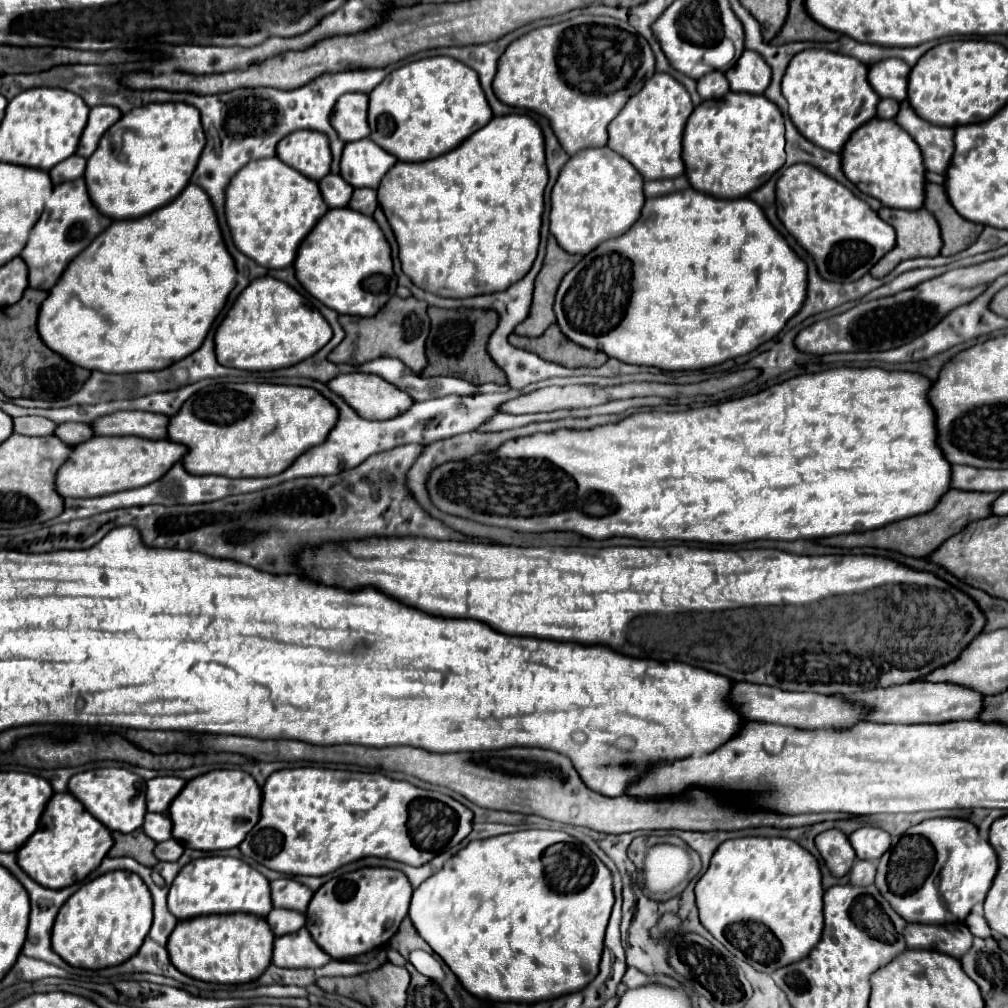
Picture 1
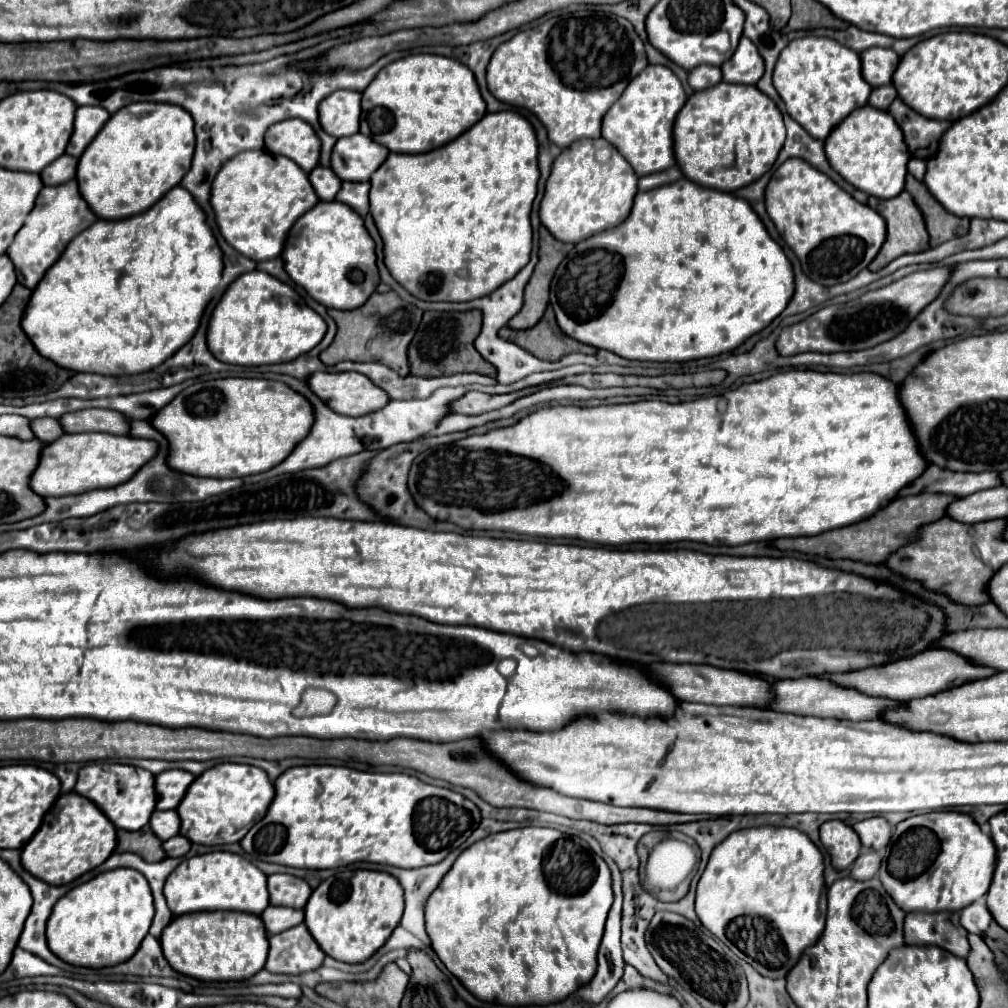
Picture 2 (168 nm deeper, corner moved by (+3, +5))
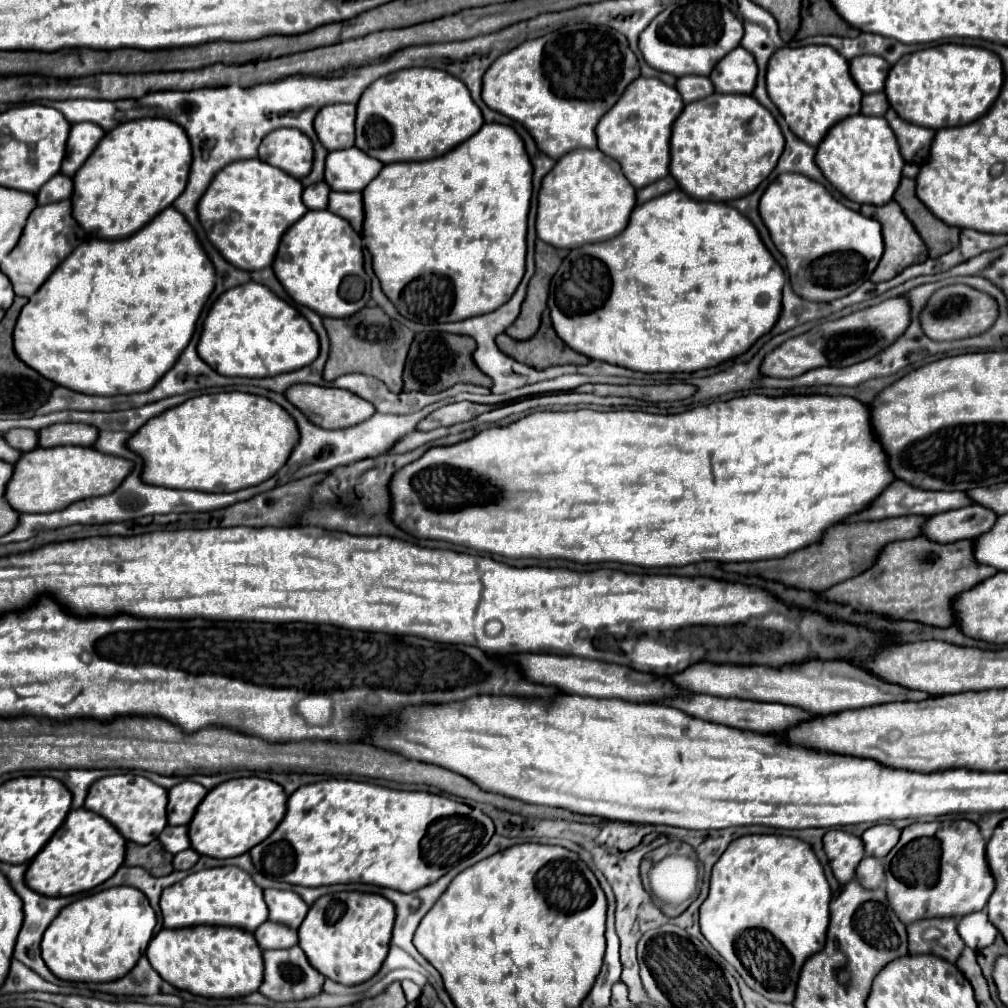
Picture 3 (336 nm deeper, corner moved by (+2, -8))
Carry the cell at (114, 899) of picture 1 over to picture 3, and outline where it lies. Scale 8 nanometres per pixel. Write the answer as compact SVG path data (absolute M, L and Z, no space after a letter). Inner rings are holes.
M115 886L81 898L51 922L43 934L43 960L61 980L111 982L123 978L145 954L155 930L155 910L137 888Z

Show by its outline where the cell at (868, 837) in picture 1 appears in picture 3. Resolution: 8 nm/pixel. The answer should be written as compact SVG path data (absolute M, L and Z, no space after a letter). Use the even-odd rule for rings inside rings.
M877 824L869 830L863 832L863 844L865 844L865 854L875 856L875 858L885 858L889 850L897 844L901 830L897 830L893 824Z

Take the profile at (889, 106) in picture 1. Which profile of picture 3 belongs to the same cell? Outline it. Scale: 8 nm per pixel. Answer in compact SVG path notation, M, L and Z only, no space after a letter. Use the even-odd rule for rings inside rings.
M883 92L863 96L863 114L865 116L885 116L889 110L889 100Z

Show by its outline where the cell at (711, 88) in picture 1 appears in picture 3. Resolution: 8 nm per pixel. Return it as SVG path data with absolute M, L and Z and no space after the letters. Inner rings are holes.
M683 76L677 80L677 90L685 104L703 100L705 96L711 96L715 92L713 82L707 76Z

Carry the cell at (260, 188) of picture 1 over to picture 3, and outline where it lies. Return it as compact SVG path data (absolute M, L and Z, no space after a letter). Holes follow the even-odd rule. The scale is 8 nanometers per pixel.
M257 158L253 160L241 160L235 164L229 164L223 168L223 172L215 174L215 180L209 184L207 192L203 194L203 200L199 202L199 218L201 224L207 232L207 238L211 244L221 252L221 256L231 262L235 268L253 272L253 270L263 270L269 268L275 260L279 242L283 234L305 216L307 206L303 204L303 186L297 178L289 176L287 172L269 166L267 162L261 162Z

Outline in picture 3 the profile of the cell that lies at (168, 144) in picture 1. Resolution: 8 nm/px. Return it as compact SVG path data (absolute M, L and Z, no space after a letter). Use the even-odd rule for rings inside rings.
M139 118L123 122L103 136L99 148L87 158L87 164L73 176L73 216L83 224L85 232L95 238L127 238L151 222L163 208L171 206L175 198L185 190L193 150L187 132L165 118Z

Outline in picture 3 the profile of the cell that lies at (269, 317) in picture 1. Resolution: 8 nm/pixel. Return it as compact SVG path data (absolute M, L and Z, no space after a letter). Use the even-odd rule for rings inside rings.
M247 282L223 292L211 306L197 352L223 376L263 378L311 364L319 356L319 336L295 306L275 296L267 286Z

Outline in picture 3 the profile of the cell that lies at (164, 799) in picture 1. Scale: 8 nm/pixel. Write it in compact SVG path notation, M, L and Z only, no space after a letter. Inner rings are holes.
M183 780L181 784L169 790L169 804L167 804L167 820L171 826L189 824L197 804L203 800L207 790L191 780Z

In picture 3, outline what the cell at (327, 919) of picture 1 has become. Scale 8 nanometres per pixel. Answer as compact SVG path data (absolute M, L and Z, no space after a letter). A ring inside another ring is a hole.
M333 892L321 896L299 926L299 946L311 964L325 976L341 984L361 984L377 974L391 942L395 926L395 904L379 894Z

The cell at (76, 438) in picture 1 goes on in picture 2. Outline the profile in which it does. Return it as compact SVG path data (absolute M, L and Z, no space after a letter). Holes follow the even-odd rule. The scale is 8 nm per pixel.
M40 417L40 419L30 419L30 429L34 431L34 435L44 441L44 443L50 443L54 439L58 439L64 431L58 423L58 419L52 419L52 417Z

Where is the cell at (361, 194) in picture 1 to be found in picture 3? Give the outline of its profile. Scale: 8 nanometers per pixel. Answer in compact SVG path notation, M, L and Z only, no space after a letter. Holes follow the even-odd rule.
M331 192L329 200L329 212L335 212L337 216L343 216L355 232L363 230L363 196L361 192Z

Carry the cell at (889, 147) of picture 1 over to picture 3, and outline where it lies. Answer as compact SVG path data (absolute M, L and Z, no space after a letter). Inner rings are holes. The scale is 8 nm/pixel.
M863 114L853 116L851 120L843 120L843 124L835 124L835 128L831 128L827 134L827 140L819 144L815 162L819 164L823 176L827 176L827 180L845 198L875 206L883 206L893 198L901 182L901 170L905 166L899 144L887 120Z

